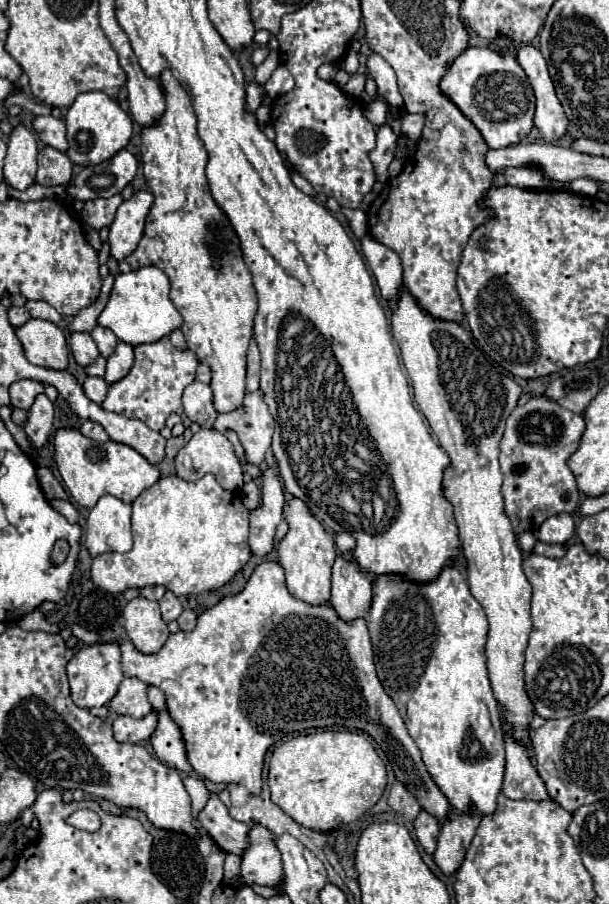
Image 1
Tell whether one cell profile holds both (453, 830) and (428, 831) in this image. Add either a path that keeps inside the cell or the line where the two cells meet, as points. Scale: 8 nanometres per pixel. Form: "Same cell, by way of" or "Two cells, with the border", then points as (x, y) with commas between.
Two cells, with the border (432, 856), (435, 853), (437, 847), (438, 837), (442, 825)

